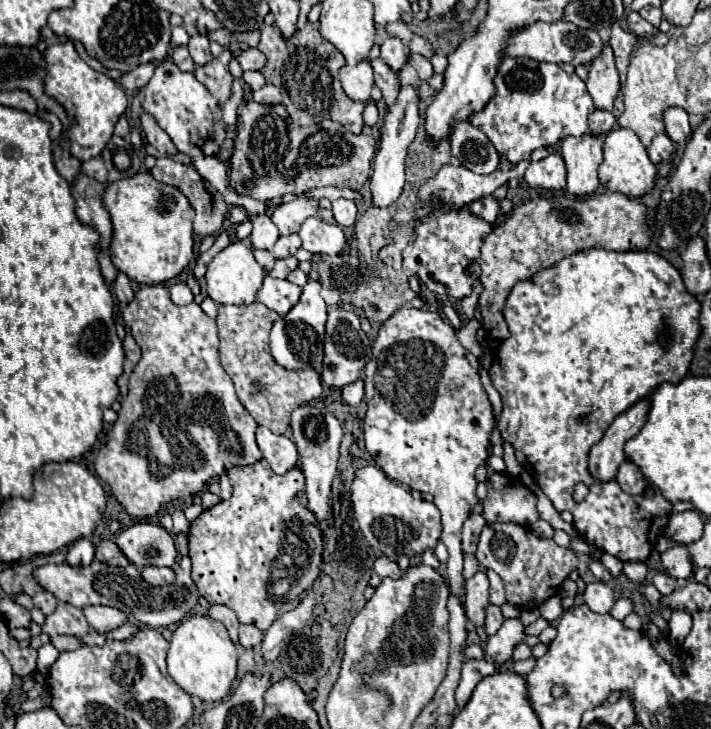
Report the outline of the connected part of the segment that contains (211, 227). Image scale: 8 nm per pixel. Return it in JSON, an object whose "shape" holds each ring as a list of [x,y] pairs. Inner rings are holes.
{"shape":[[[156,158],[156,164],[150,172],[158,182],[180,188],[184,196],[190,200],[196,212],[194,216],[196,234],[210,236],[222,228],[222,222],[228,216],[228,204],[224,202],[222,194],[216,192],[210,186],[210,182],[206,182],[198,172],[170,158]]]}

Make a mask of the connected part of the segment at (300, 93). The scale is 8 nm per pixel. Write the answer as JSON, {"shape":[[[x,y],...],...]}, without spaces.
{"shape":[[[308,22],[292,36],[290,42],[282,40],[280,30],[274,24],[262,26],[260,32],[262,40],[258,44],[258,50],[262,50],[268,60],[260,72],[268,84],[284,88],[284,106],[290,118],[300,126],[312,126],[328,118],[346,126],[352,134],[360,134],[364,128],[362,110],[366,104],[348,100],[348,96],[344,96],[338,80],[338,70],[346,64],[346,60],[328,40],[320,36],[318,22]]]}

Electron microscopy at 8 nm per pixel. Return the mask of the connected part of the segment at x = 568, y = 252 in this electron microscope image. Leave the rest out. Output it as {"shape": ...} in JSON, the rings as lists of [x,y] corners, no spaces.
{"shape":[[[560,192],[560,194],[548,194],[548,196],[524,200],[522,204],[518,204],[512,210],[512,216],[502,226],[496,226],[492,230],[492,234],[484,240],[484,246],[482,246],[480,280],[484,284],[484,292],[480,294],[480,300],[478,300],[480,314],[482,314],[482,328],[488,332],[488,338],[492,338],[496,342],[502,342],[510,336],[508,324],[502,314],[504,300],[508,298],[510,290],[514,288],[514,284],[518,280],[530,280],[536,274],[536,270],[550,268],[556,262],[560,262],[562,258],[572,256],[586,248],[594,248],[594,246],[602,246],[606,250],[618,250],[618,252],[644,250],[644,248],[648,248],[650,238],[652,238],[652,230],[646,224],[646,206],[638,198],[632,198],[626,194],[610,192],[610,194],[594,194],[594,196],[578,198],[578,196]]]}

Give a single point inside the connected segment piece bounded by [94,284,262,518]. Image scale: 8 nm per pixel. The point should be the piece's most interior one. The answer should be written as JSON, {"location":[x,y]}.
{"location":[165,445]}

